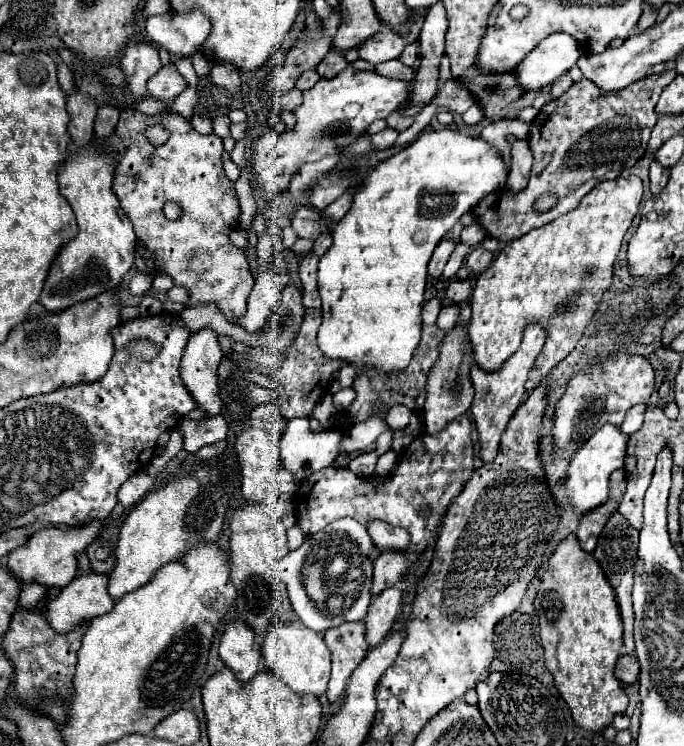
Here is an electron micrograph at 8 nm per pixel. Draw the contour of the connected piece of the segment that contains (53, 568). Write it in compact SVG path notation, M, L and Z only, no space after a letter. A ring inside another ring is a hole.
M95 520L95 522L87 522L87 524L71 528L71 530L43 528L43 530L35 532L33 536L29 536L27 544L23 544L21 548L15 548L9 554L7 570L11 574L15 574L23 584L41 582L45 586L65 588L77 576L77 554L81 554L99 536L103 526L105 526L103 520Z

